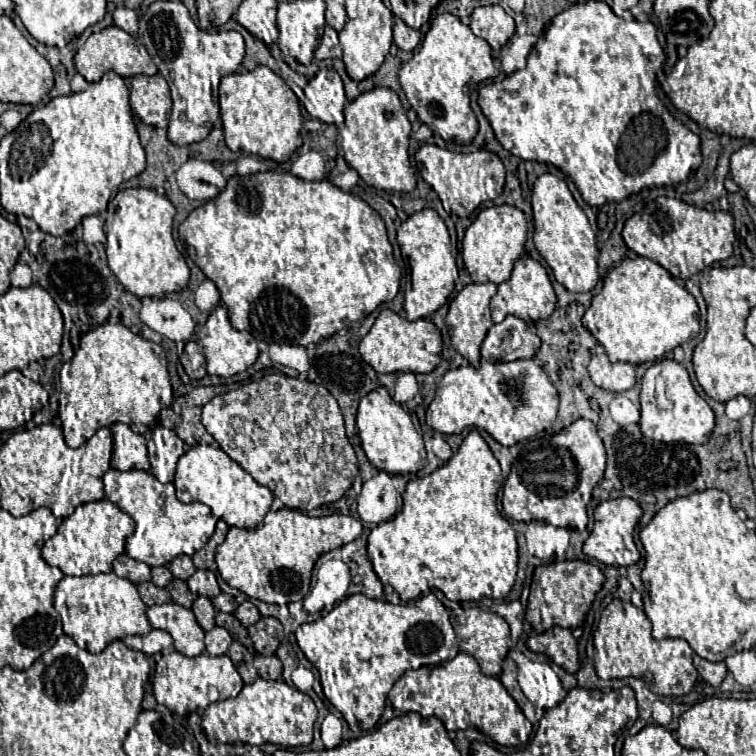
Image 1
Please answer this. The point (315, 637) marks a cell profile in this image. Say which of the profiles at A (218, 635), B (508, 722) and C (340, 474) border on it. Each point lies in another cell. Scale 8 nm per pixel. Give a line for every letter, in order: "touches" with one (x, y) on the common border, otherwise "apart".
A: apart
B: touches (419, 668)
C: apart

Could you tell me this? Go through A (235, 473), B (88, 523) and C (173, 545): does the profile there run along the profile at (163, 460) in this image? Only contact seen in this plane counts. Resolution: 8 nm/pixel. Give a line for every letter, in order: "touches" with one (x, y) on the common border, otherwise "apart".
A: touches (178, 462)
B: apart
C: touches (159, 480)

